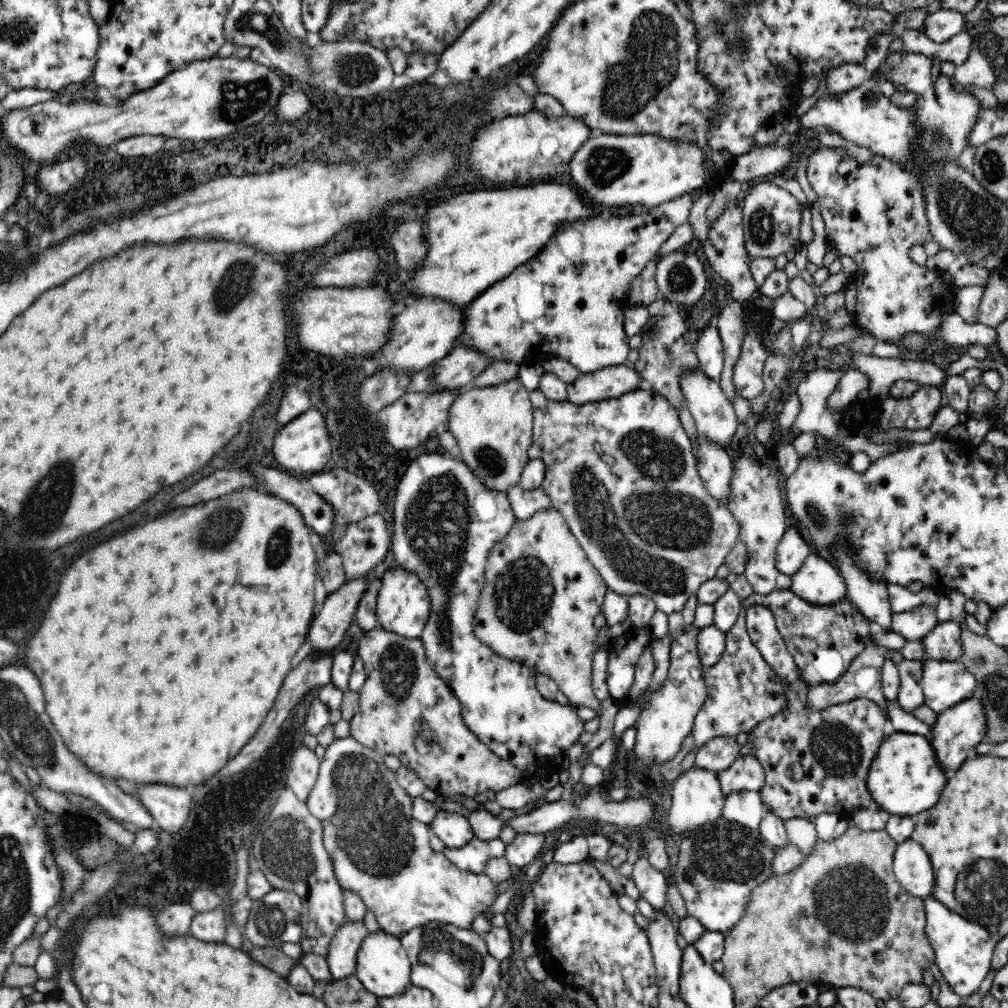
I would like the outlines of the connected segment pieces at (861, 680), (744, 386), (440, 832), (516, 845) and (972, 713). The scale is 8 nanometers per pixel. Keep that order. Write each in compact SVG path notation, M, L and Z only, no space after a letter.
M872 640L868 643L864 650L853 658L848 670L834 683L834 684L821 684L811 686L807 689L806 694L806 709L808 711L819 711L827 709L828 707L842 704L844 702L850 702L850 700L856 700L865 698L875 702L884 713L886 720L889 720L889 710L887 710L887 700L882 694L881 683L881 668L886 662L888 647L884 647Z
M748 300L743 302L743 306L748 308L742 314L744 340L736 366L732 368L732 383L737 394L751 401L764 390L762 370L770 351L763 344L763 338L769 334L774 316L772 310L756 309Z
M441 808L434 814L432 822L428 822L428 826L432 834L450 848L460 848L468 844L475 836L469 817Z
M518 833L517 837L506 845L504 861L527 868L544 850L544 833Z
M978 695L955 704L952 708L942 711L937 715L936 722L930 726L930 745L934 749L934 755L938 759L939 768L947 775L955 773L963 762L973 754L974 748L986 739L987 718L980 707Z

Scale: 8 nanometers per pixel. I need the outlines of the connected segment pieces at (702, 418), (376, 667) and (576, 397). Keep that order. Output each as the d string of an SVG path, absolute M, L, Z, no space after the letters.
M700 365L698 368L684 368L678 374L678 388L684 395L685 404L690 410L697 432L722 448L728 448L730 440L734 438L736 430L738 430L738 416L732 407L729 396L722 390L719 381L712 380L706 373L703 372Z
M376 626L358 642L357 654L362 659L366 680L359 694L358 712L350 720L351 735L366 748L398 756L404 767L413 769L425 786L439 794L461 794L473 798L487 790L502 790L521 782L522 772L508 759L500 758L484 744L464 722L461 704L455 692L442 680L427 659L421 639L396 635Z
M625 365L606 367L597 372L579 372L574 382L567 384L567 399L574 404L594 402L606 398L618 398L634 390L641 388L644 382L638 373Z

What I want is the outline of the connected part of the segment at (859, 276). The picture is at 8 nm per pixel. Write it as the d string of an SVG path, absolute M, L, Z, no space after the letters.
M898 50L894 52L884 62L886 69L881 69L876 72L876 76L881 76L883 81L888 80L893 86L894 89L902 93L914 93L916 94L916 102L908 107L914 116L912 116L912 121L916 123L916 134L914 134L914 145L911 143L911 150L909 151L909 156L906 159L903 159L900 163L890 161L887 158L880 158L880 156L872 156L870 160L865 164L860 164L847 154L845 148L815 148L812 150L809 155L808 166L807 166L807 179L810 181L813 191L816 192L817 202L819 206L819 213L824 221L824 227L826 227L826 238L830 245L837 250L837 253L840 256L850 256L854 259L854 262L857 262L858 272L853 278L850 285L843 288L846 291L846 304L845 308L850 312L853 322L857 326L860 326L862 329L872 333L874 336L877 336L879 340L885 342L886 340L898 340L902 334L906 332L918 332L920 334L928 334L932 332L934 328L938 328L942 324L942 316L946 312L952 312L955 310L953 306L953 294L954 288L951 286L946 286L943 288L942 283L939 281L938 273L928 272L926 266L921 267L920 265L914 263L908 257L908 250L916 245L926 244L933 240L933 236L930 232L929 220L927 217L927 204L925 196L927 195L927 188L929 187L929 178L925 172L934 165L945 165L945 164L956 164L956 167L960 167L960 156L966 147L970 146L970 140L968 140L968 135L970 131L974 128L974 125L977 123L980 111L984 108L982 102L975 97L970 92L961 92L960 90L955 90L955 85L958 84L954 81L954 76L948 77L942 74L941 60L935 58L934 60L930 57L926 57L917 53L906 53L906 51Z

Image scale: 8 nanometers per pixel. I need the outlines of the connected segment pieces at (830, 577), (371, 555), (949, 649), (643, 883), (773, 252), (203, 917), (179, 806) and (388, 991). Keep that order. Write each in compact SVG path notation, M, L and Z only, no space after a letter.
M812 553L791 576L790 588L811 604L834 604L847 596L844 579L831 560Z
M381 512L350 526L346 536L334 546L342 558L346 580L366 577L383 565L391 551L390 541L388 522Z
M956 620L939 623L922 641L923 661L956 661L962 656L961 626Z
M640 854L632 862L634 880L640 895L644 897L655 910L665 908L669 883L661 871L650 864L646 854Z
M771 182L751 184L743 197L743 224L745 227L745 249L749 256L770 256L774 259L786 250L802 248L800 241L800 217L798 201L788 190Z
M222 903L214 910L197 912L191 922L191 935L208 943L224 942L227 937L225 916Z
M143 784L138 788L139 801L154 818L157 830L170 835L182 830L192 806L190 788L167 784Z
M381 928L370 932L358 952L356 952L355 974L363 988L378 997L392 997L403 994L410 983L410 959L406 949L401 945L401 937L384 932Z

